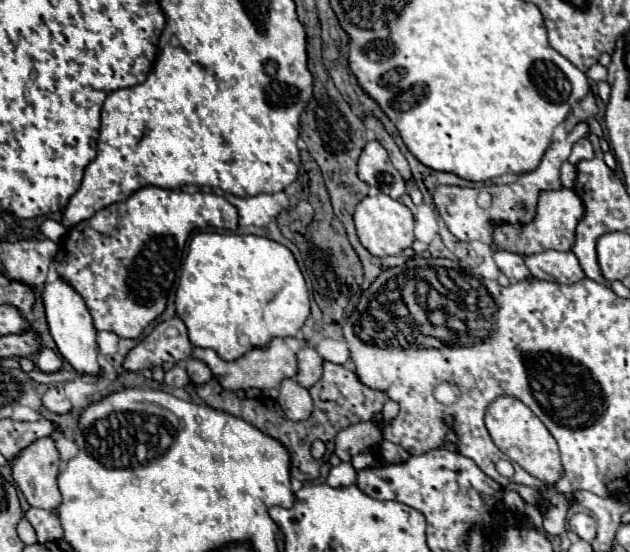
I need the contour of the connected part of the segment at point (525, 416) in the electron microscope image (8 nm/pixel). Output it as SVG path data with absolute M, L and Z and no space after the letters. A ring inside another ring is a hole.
M500 396L494 400L486 412L486 428L492 436L492 442L514 462L518 462L526 472L544 480L552 486L562 476L562 462L558 454L556 440L548 432L548 428L538 420L538 416L524 406L520 400L510 396Z

